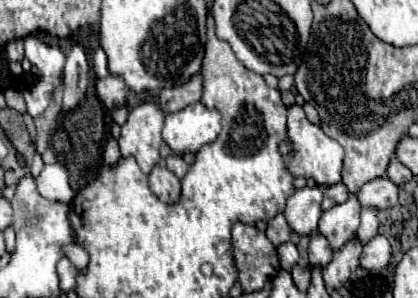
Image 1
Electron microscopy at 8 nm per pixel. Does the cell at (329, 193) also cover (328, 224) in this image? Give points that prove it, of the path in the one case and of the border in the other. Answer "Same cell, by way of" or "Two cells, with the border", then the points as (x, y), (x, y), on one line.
Two cells, with the border (324, 212), (335, 205), (348, 201), (350, 194)

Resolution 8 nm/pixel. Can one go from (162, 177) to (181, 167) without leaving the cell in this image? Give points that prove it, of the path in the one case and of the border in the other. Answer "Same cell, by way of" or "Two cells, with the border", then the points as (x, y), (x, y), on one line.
Two cells, with the border (162, 162), (167, 166), (167, 169), (169, 169), (169, 171), (172, 171), (181, 180)

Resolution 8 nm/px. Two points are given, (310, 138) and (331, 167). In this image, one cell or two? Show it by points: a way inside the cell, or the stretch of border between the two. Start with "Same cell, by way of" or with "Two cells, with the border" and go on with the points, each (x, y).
Same cell, by way of (324, 161)

